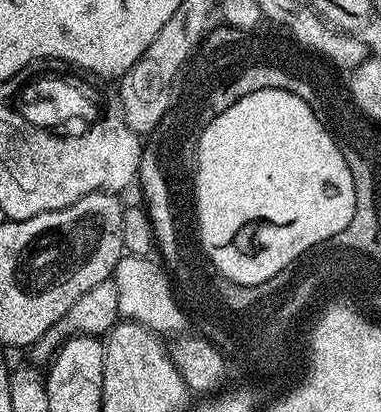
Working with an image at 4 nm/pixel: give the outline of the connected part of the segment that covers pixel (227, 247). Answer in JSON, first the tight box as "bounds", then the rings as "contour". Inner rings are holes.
{"bounds":[196,93,354,285],"contour":[[[253,93],[253,95],[244,95],[244,99],[240,103],[234,104],[234,109],[226,112],[226,117],[217,117],[210,125],[210,133],[205,133],[203,136],[203,154],[204,158],[198,161],[198,186],[200,186],[200,195],[202,197],[202,220],[196,223],[196,230],[198,230],[198,237],[202,240],[202,249],[206,252],[206,257],[219,269],[217,271],[223,278],[233,282],[234,285],[258,285],[272,279],[280,272],[284,272],[291,268],[294,261],[299,260],[304,256],[309,249],[314,245],[320,244],[321,241],[327,240],[330,236],[336,235],[337,232],[343,231],[346,227],[346,220],[348,219],[347,207],[350,205],[350,196],[354,189],[348,188],[348,175],[346,174],[346,165],[340,164],[338,158],[338,149],[333,149],[330,142],[324,134],[322,134],[321,126],[318,126],[312,117],[308,116],[308,110],[305,109],[300,103],[294,102],[287,93]]]}

